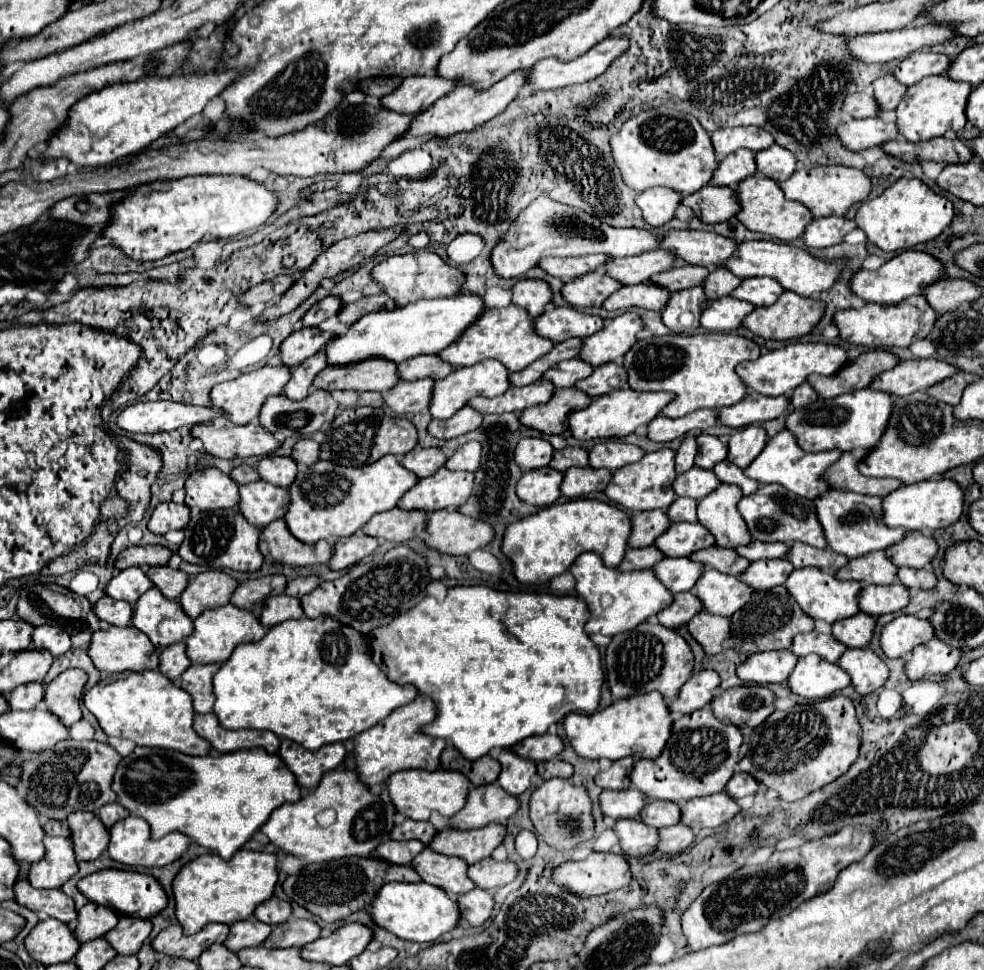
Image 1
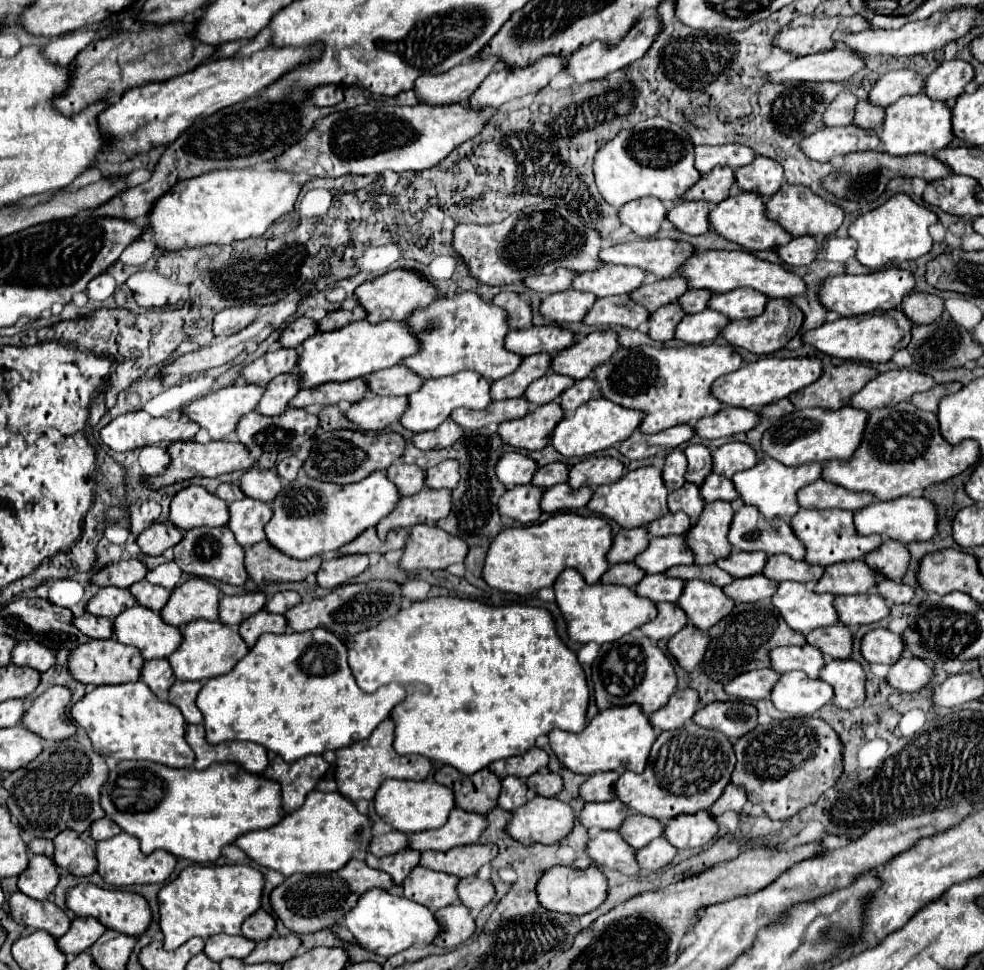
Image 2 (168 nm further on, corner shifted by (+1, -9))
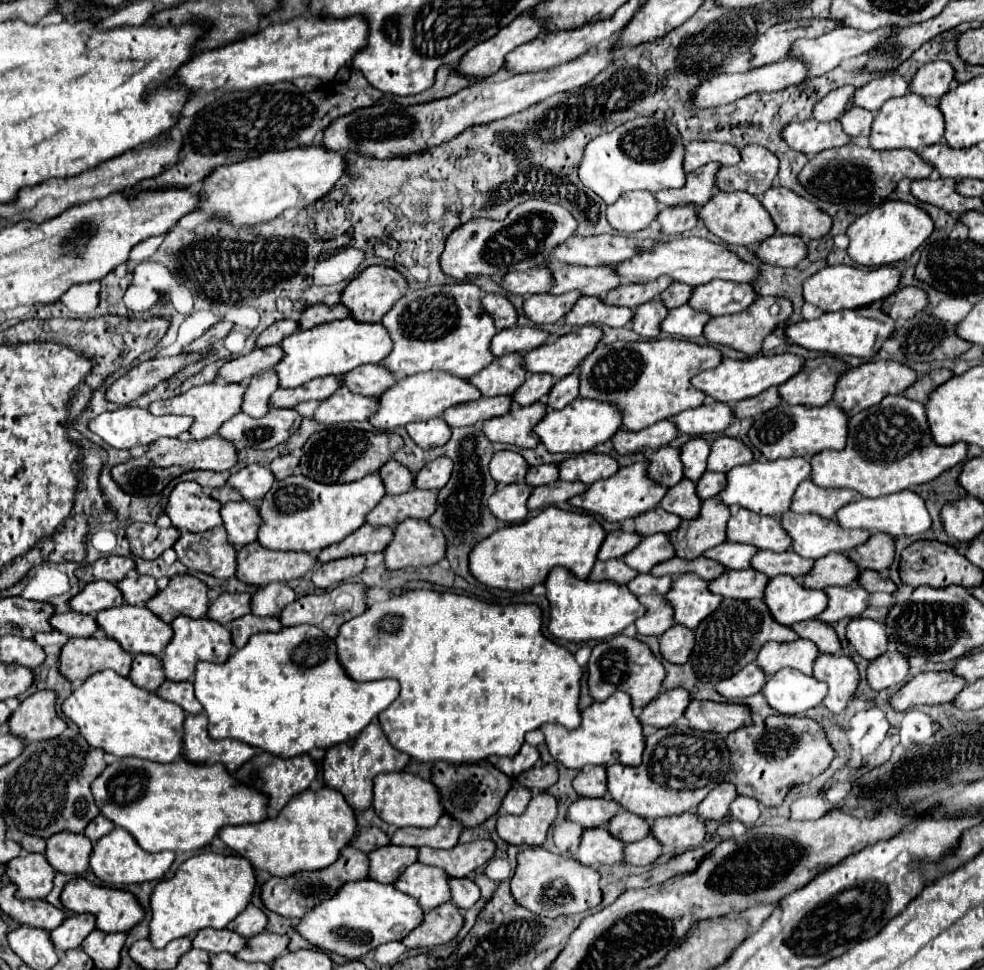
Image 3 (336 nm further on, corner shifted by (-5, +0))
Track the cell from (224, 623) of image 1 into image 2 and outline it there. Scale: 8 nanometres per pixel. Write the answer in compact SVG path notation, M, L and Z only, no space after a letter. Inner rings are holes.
M197 619L191 621L189 625L181 627L183 631L183 643L179 649L169 657L173 673L179 681L203 681L209 677L225 675L229 673L239 659L243 659L249 653L249 647L245 639L235 631L233 627L221 623L221 621L207 621L207 619Z

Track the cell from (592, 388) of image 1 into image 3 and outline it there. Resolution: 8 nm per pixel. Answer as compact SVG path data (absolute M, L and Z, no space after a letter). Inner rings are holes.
M575 372L557 380L545 398L547 410L559 410L567 404L571 404L579 396L579 378L575 378Z

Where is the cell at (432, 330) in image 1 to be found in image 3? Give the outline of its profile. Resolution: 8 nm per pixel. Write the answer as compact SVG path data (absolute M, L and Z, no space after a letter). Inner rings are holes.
M351 318L297 330L281 342L283 358L275 364L279 388L297 388L319 376L343 376L361 364L379 364L391 352L391 338L381 324L359 324Z

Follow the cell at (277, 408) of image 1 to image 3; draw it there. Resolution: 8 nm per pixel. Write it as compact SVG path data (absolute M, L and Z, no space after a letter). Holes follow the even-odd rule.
M271 408L263 418L247 418L247 414L239 412L233 418L229 418L217 434L229 442L241 444L243 448L261 448L269 450L287 440L297 428L299 428L301 416L293 410L281 410Z

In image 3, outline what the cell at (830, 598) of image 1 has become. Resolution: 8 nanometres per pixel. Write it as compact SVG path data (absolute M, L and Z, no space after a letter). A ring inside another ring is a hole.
M791 576L771 578L765 586L763 600L775 622L783 626L815 618L827 606L823 590L807 590Z

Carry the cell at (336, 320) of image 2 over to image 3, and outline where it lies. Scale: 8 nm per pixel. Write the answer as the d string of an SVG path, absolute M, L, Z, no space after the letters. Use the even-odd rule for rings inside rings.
M335 304L335 306L307 306L301 316L299 316L299 328L311 328L317 324L325 324L325 322L333 322L333 320L343 320L347 318L347 310L343 304Z

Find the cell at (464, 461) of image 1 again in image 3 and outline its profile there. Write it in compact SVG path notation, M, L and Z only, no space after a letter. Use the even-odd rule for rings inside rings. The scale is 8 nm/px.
M441 456L423 466L423 470L419 470L413 486L421 490L441 490L449 482L449 478L451 478L451 460L447 456Z

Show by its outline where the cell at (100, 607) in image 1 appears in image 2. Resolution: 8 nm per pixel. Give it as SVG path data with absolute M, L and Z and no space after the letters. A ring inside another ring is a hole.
M85 613L73 621L85 635L91 639L109 639L113 637L113 621L107 617L95 617L91 613Z

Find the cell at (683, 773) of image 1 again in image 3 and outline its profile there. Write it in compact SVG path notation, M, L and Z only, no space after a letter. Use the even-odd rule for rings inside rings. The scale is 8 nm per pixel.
M681 718L669 728L661 728L649 738L645 738L643 762L637 768L627 768L619 764L607 766L607 794L611 800L621 804L623 810L633 812L647 820L657 820L663 816L675 816L683 812L693 812L693 808L719 784L723 782L729 770L729 750L725 746L723 736L719 734L703 734L699 730L691 730L687 720Z

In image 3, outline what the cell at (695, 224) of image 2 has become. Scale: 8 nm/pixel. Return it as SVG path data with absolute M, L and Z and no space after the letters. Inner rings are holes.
M677 206L663 208L657 214L657 222L661 224L663 234L683 234L697 226L697 206Z

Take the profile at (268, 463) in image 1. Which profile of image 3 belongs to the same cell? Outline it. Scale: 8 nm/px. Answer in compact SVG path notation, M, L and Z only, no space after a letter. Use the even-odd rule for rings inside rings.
M249 464L245 468L241 468L239 472L231 474L227 484L235 490L239 490L239 494L245 500L259 500L263 498L263 494L267 494L267 490L273 486L275 478L271 474L271 470L263 468L261 464Z

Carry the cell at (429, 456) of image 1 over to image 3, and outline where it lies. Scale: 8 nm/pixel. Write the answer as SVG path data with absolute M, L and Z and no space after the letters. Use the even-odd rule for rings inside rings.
M389 460L379 470L379 476L385 484L385 494L395 496L395 494L403 494L413 488L413 474L405 466L399 466L399 462L395 462L395 460Z

